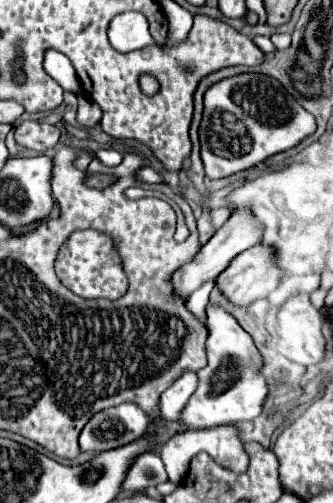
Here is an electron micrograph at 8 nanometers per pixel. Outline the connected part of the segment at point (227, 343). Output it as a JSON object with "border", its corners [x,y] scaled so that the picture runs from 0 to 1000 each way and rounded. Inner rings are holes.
{"border":[[[628,606],[628,670],[622,670],[622,726],[592,738],[598,765],[574,785],[562,805],[544,817],[538,841],[580,853],[628,853],[718,837],[760,837],[790,809],[790,793],[802,789],[802,765],[784,746],[784,710],[748,662],[736,662],[718,642],[676,622],[670,614]]]}

